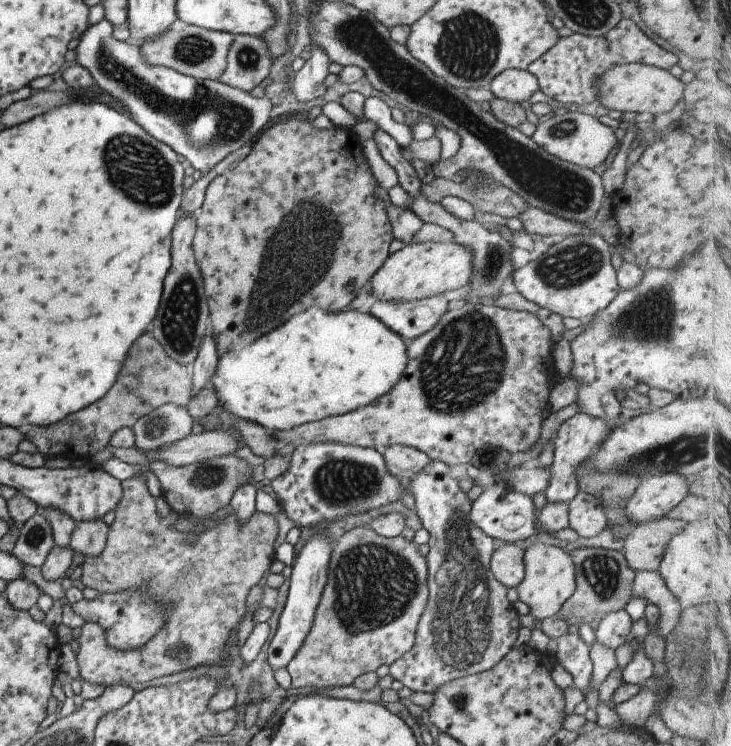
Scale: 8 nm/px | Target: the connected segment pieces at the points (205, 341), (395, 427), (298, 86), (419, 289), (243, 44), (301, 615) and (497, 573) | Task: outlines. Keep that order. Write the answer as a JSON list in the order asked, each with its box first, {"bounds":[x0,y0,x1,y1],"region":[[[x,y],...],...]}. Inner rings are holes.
[{"bounds":[190,330,219,400],"region":[[[211,330],[202,339],[198,356],[190,367],[193,380],[191,400],[202,390],[211,384],[213,374],[217,369],[219,354],[217,353],[215,337]]]},{"bounds":[273,302,560,466],"region":[[[467,302],[462,308],[447,310],[442,318],[423,335],[415,338],[410,346],[407,347],[408,360],[407,365],[398,381],[388,394],[382,396],[378,400],[372,401],[370,405],[360,407],[349,413],[328,417],[318,422],[304,423],[287,431],[273,431],[273,436],[278,442],[278,446],[284,446],[288,443],[298,448],[306,443],[342,443],[344,445],[352,445],[355,447],[376,448],[376,446],[390,445],[406,445],[414,447],[422,452],[425,452],[432,460],[442,461],[450,466],[462,466],[471,462],[474,453],[480,450],[484,445],[492,445],[514,454],[516,452],[524,452],[528,450],[538,440],[540,436],[541,423],[546,419],[552,410],[549,405],[549,392],[554,381],[559,382],[560,376],[552,361],[553,350],[552,336],[550,330],[536,317],[535,314],[525,311],[515,311],[505,309],[495,305],[484,305],[482,302]]]},{"bounds":[293,43,331,102],"region":[[[315,43],[312,56],[304,66],[295,74],[293,93],[300,102],[315,100],[324,94],[322,83],[328,76],[328,65],[331,63],[325,51]]]},{"bounds":[368,238,473,301],"region":[[[455,238],[450,243],[410,243],[390,253],[368,284],[370,294],[378,301],[415,301],[442,295],[446,290],[469,284],[473,268],[473,253]]]},{"bounds":[219,35,273,92],"region":[[[237,35],[227,56],[226,70],[219,81],[244,92],[252,92],[272,70],[273,58],[265,42],[254,35]]]},{"bounds":[268,536,333,670],"region":[[[324,536],[311,538],[296,556],[292,568],[289,593],[282,614],[277,622],[277,631],[268,645],[268,662],[272,670],[287,668],[288,663],[299,653],[300,647],[313,625],[313,618],[328,582],[327,572],[333,544]]]},{"bounds":[491,543,525,587],"region":[[[504,543],[491,556],[493,575],[506,587],[517,587],[525,575],[525,551],[512,543]]]}]

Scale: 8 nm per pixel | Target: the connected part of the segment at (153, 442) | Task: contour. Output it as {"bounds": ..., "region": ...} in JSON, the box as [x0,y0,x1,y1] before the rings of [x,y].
{"bounds":[131,403,194,452],"region":[[[166,403],[141,416],[131,429],[135,434],[135,446],[154,452],[187,437],[193,424],[194,420],[187,407]]]}

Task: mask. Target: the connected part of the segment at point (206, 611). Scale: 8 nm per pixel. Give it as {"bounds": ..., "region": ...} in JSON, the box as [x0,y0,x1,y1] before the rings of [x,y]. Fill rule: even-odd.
{"bounds":[76,478,278,686],"region":[[[132,478],[127,479],[121,482],[122,485],[122,496],[119,500],[119,504],[115,506],[114,509],[114,522],[109,526],[109,533],[107,534],[107,543],[105,549],[97,556],[93,557],[90,555],[86,555],[84,562],[82,564],[82,575],[81,579],[84,583],[84,586],[88,588],[94,588],[96,592],[100,592],[100,594],[110,593],[110,594],[120,594],[124,591],[138,591],[139,589],[144,589],[147,587],[147,592],[154,598],[157,599],[158,603],[163,605],[163,608],[166,609],[167,616],[167,625],[163,626],[163,629],[159,630],[159,633],[155,634],[155,637],[152,637],[150,641],[147,642],[146,645],[142,645],[141,647],[135,649],[113,649],[113,646],[110,646],[105,640],[105,630],[100,626],[97,622],[88,621],[81,628],[80,637],[77,638],[79,642],[79,650],[76,657],[77,664],[79,666],[80,678],[86,680],[86,682],[91,682],[92,684],[102,684],[102,686],[112,686],[116,685],[118,680],[122,680],[122,682],[126,682],[128,686],[132,686],[132,684],[144,684],[144,682],[150,682],[150,680],[154,680],[154,678],[160,678],[160,676],[168,676],[169,674],[176,674],[176,672],[182,672],[182,670],[188,670],[188,668],[194,668],[196,666],[212,666],[214,662],[221,662],[221,659],[224,659],[224,647],[228,646],[228,640],[232,638],[232,632],[236,630],[236,626],[241,622],[245,612],[247,611],[247,598],[250,592],[250,589],[253,586],[256,586],[260,580],[262,580],[262,576],[266,574],[266,570],[270,568],[270,565],[274,561],[275,549],[274,549],[274,541],[278,538],[278,521],[276,521],[276,517],[271,514],[266,514],[262,511],[254,511],[253,515],[250,516],[250,519],[246,520],[246,522],[241,525],[241,522],[237,519],[235,512],[228,504],[223,509],[216,511],[210,517],[212,520],[217,520],[217,522],[210,526],[210,528],[204,525],[204,519],[198,519],[194,516],[186,515],[186,514],[178,514],[171,509],[167,516],[160,516],[158,510],[156,509],[156,503],[158,498],[153,497],[152,494],[148,491],[146,484],[143,479],[140,478]],[[183,519],[196,519],[196,530],[194,532],[182,533],[174,528],[174,522],[176,520]]]}

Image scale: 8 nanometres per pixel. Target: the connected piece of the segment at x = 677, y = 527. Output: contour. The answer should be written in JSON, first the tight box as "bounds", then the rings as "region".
{"bounds":[622,519,685,571],"region":[[[663,519],[644,523],[631,529],[625,538],[622,553],[628,566],[636,570],[657,571],[670,539],[683,531],[685,523],[680,519]]]}

